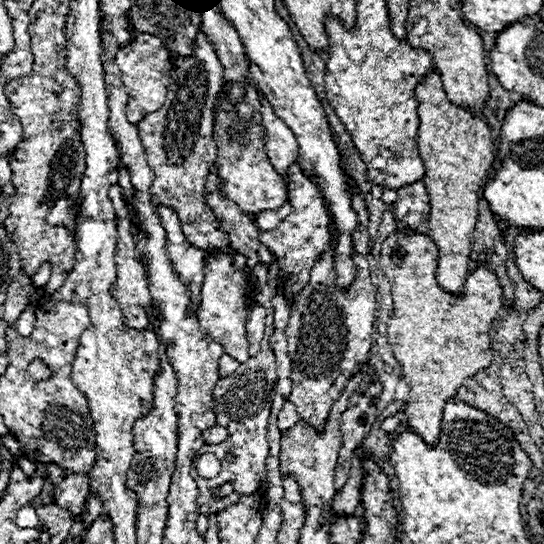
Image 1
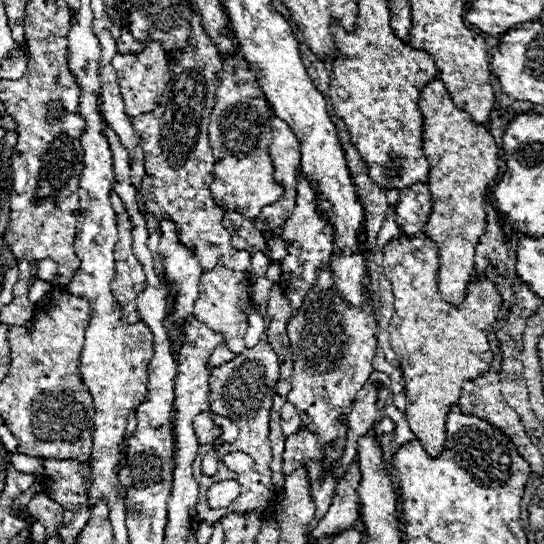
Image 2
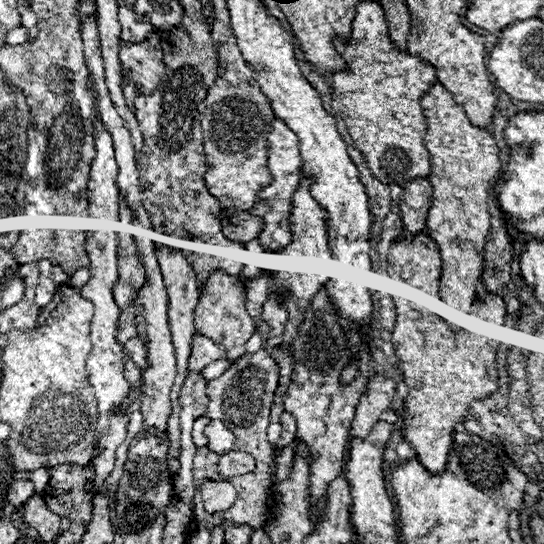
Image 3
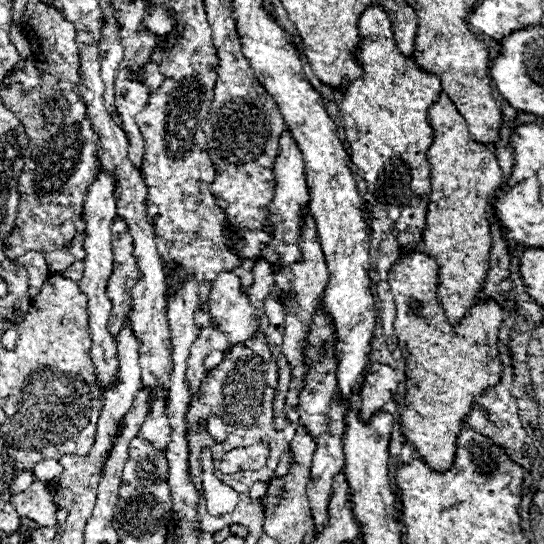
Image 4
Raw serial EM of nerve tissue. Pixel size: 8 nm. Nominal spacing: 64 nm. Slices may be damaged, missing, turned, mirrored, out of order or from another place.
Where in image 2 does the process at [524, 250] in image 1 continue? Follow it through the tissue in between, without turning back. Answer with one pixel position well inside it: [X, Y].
[543, 263]

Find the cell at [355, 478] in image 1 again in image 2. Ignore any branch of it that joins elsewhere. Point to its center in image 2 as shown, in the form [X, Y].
[345, 511]

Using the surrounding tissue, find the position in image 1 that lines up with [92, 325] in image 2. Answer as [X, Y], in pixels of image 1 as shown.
[88, 325]

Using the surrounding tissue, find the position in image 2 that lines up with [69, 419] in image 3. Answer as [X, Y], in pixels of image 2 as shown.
[67, 411]

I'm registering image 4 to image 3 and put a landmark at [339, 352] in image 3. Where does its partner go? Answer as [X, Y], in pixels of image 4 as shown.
[339, 349]

